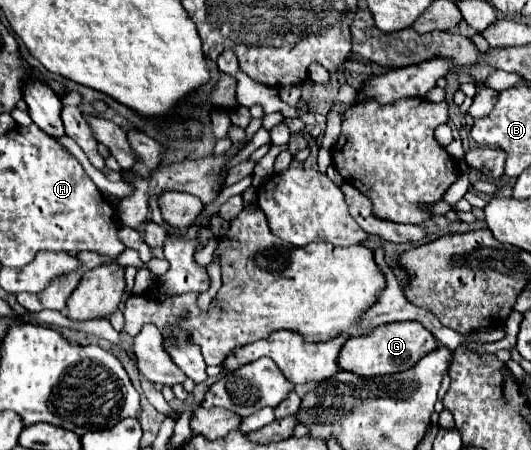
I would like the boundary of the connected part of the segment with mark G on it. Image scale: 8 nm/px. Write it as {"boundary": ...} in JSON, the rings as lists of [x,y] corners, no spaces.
{"boundary":[[[390,322],[374,328],[374,334],[350,338],[338,356],[342,370],[354,372],[358,376],[382,376],[412,368],[420,358],[438,348],[436,338],[420,322]]]}

